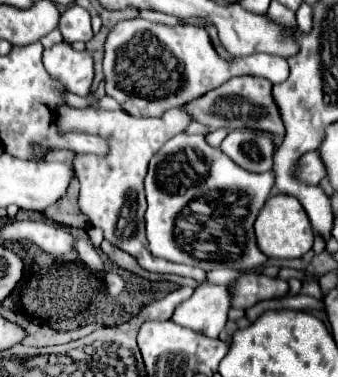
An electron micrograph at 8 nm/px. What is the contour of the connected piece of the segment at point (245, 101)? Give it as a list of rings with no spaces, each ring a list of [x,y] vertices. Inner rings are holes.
[[[235,77],[233,81],[205,93],[205,97],[199,97],[197,101],[187,103],[185,113],[193,121],[199,121],[207,127],[207,131],[217,131],[217,129],[261,129],[275,133],[283,137],[283,127],[279,121],[277,105],[273,105],[271,99],[271,83],[261,79],[261,77]]]

